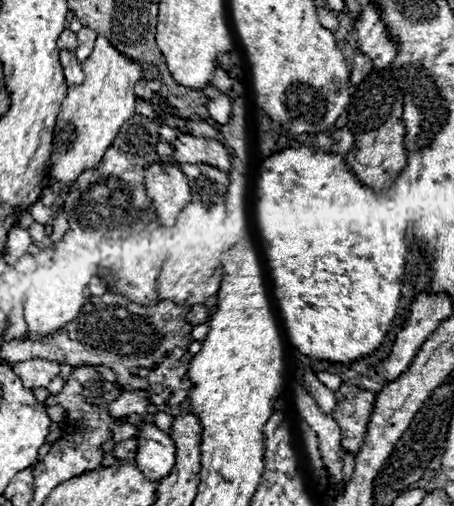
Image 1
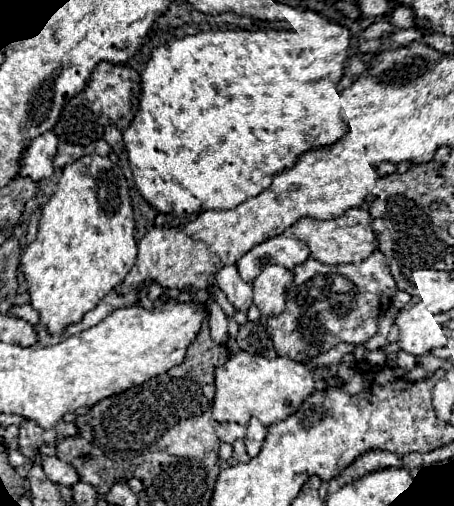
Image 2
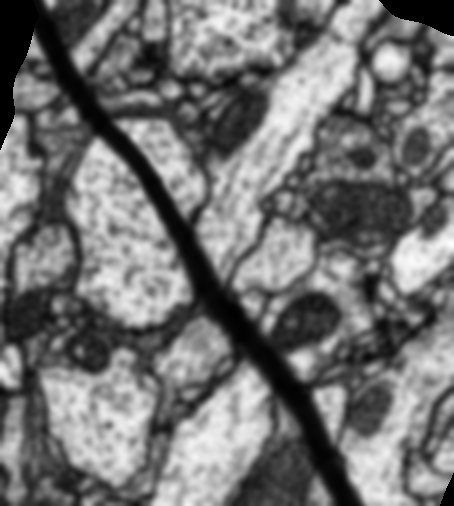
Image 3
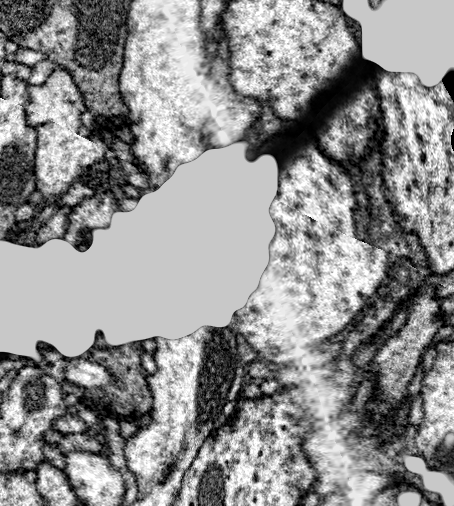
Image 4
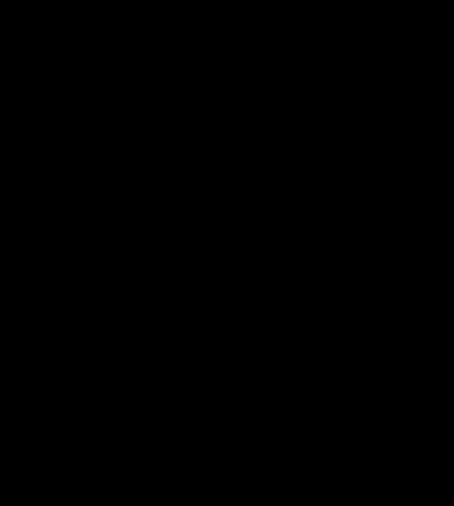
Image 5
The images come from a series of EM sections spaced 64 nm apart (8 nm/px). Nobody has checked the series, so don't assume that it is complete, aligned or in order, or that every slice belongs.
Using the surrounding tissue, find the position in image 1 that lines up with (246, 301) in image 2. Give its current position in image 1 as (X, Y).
(173, 150)

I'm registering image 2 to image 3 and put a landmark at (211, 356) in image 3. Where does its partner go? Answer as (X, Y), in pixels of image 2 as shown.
(179, 270)

